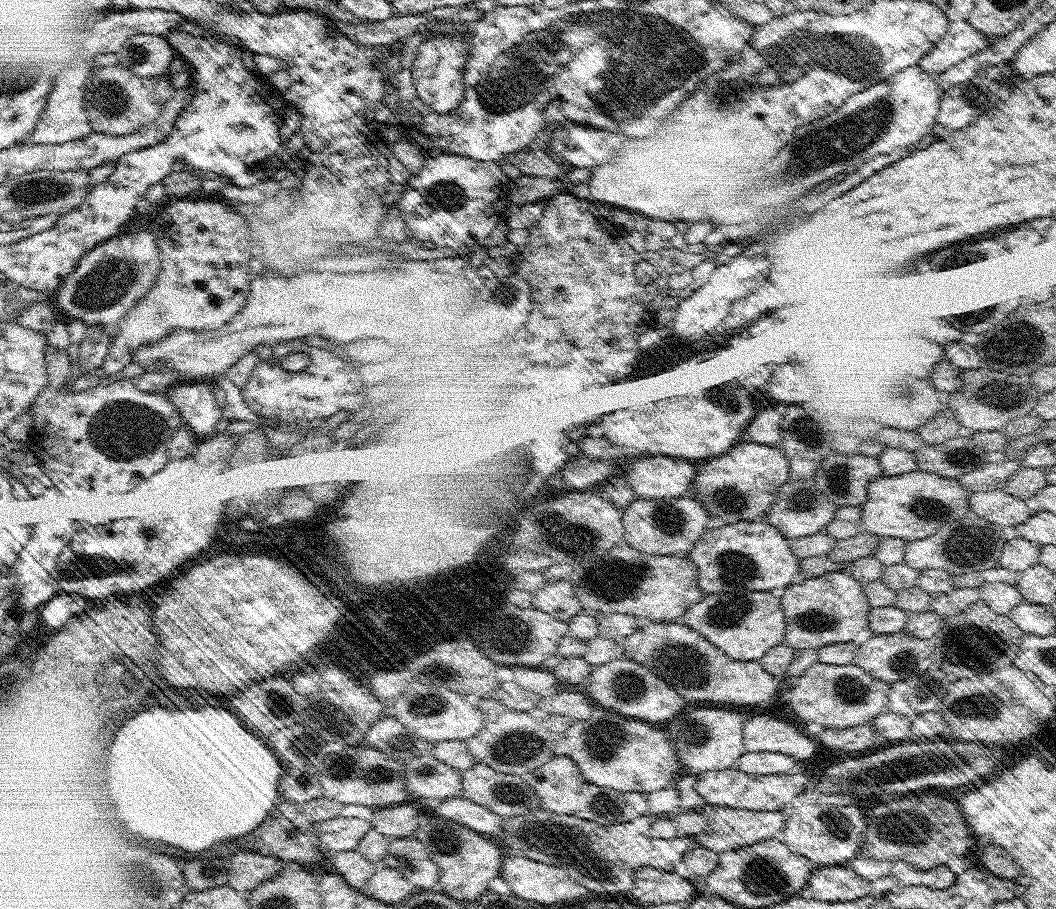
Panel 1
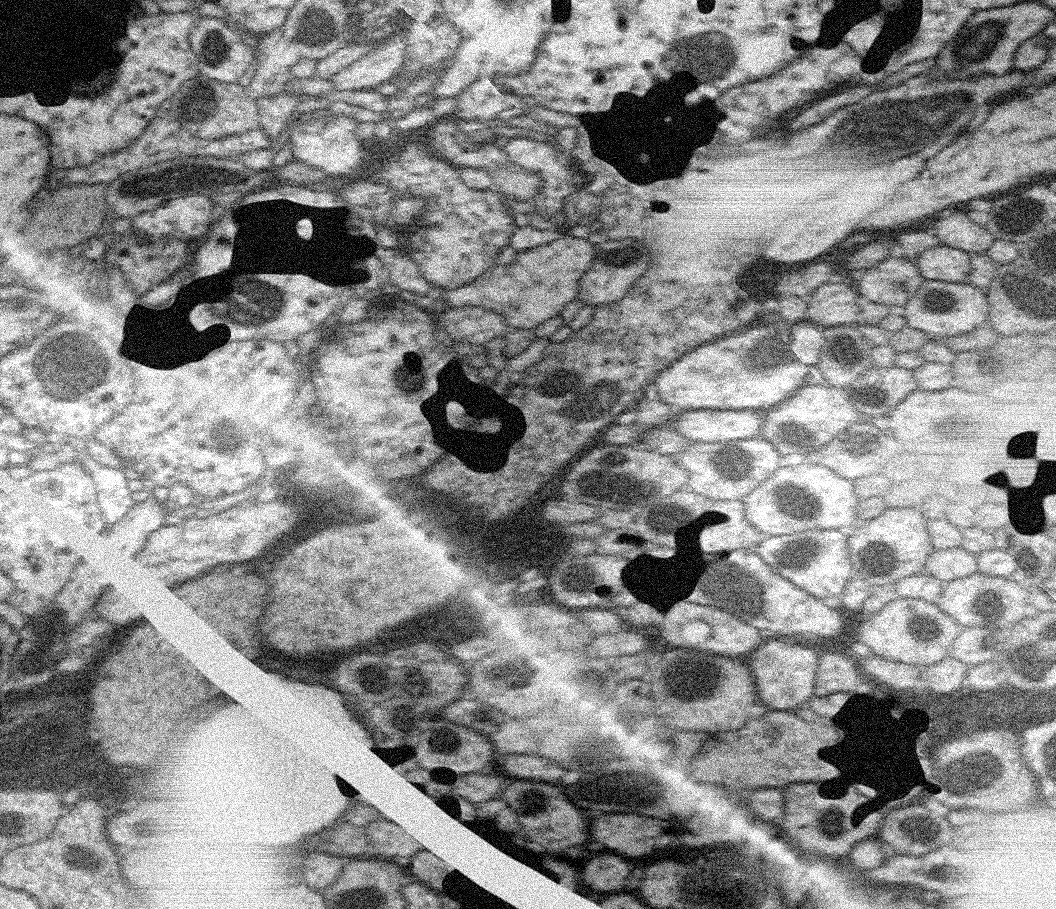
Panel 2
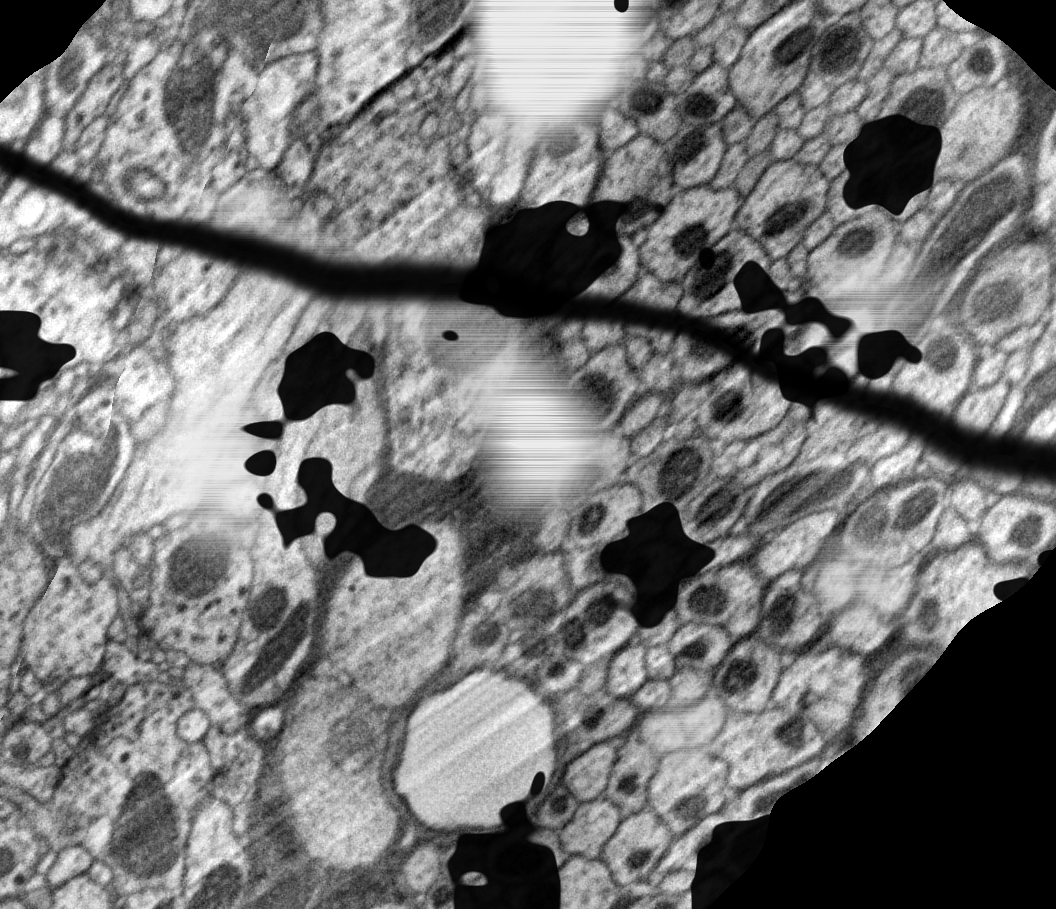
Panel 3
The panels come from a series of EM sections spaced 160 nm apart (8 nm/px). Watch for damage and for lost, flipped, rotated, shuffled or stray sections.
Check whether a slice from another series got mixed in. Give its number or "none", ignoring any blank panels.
none

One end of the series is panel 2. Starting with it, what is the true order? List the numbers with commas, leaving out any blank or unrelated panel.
2, 1, 3

